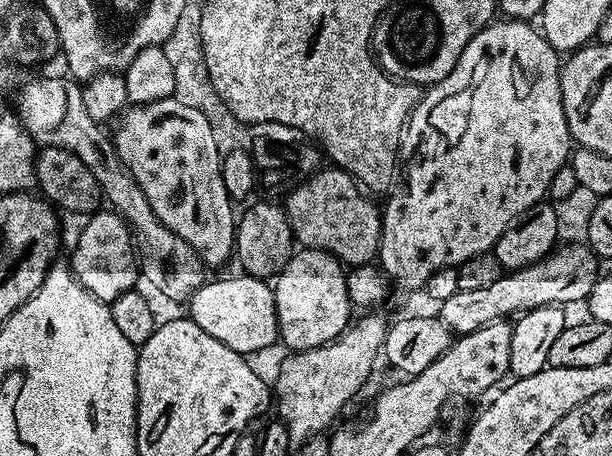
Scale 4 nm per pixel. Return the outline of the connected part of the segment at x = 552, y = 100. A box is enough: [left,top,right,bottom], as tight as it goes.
[377,19,571,290]

